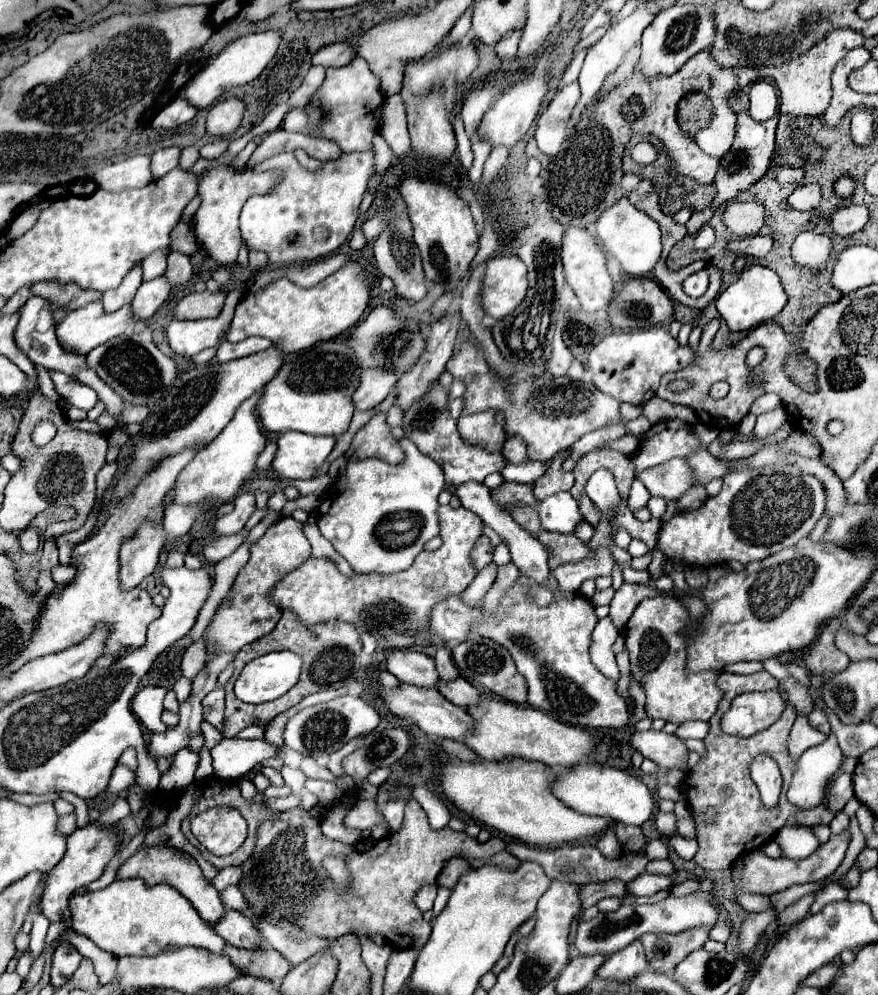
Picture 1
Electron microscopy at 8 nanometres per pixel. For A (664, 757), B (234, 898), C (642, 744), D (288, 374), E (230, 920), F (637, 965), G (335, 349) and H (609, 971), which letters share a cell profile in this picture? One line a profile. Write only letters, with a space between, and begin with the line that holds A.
A C
B
D G
E
F H

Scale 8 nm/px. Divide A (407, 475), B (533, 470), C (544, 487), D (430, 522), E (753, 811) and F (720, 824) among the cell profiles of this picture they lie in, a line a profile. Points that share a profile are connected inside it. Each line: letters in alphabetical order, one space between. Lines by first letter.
A D
B
C
E F

